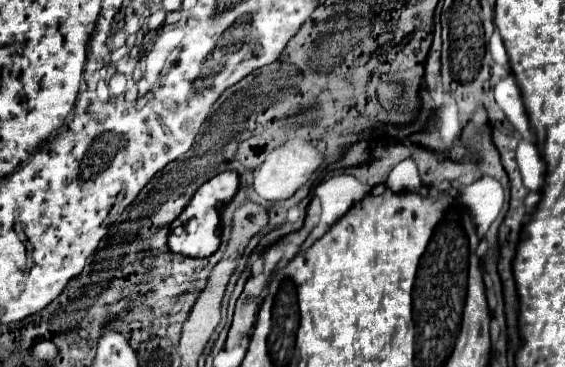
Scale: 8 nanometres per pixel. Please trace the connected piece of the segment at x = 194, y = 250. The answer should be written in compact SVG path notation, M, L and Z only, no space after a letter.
M224 171L216 175L214 179L206 181L196 191L196 195L192 195L182 215L178 215L172 221L170 233L168 233L168 249L172 253L180 253L186 257L210 257L220 245L220 229L218 229L220 227L220 209L226 199L230 201L234 197L236 189L238 189L238 173L234 171Z

